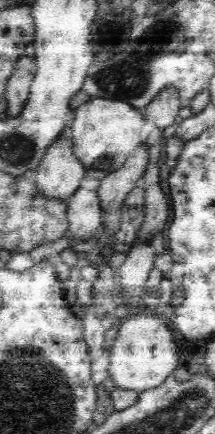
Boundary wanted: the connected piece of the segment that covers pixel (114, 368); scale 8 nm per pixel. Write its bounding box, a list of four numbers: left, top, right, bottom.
[108,313,178,393]

